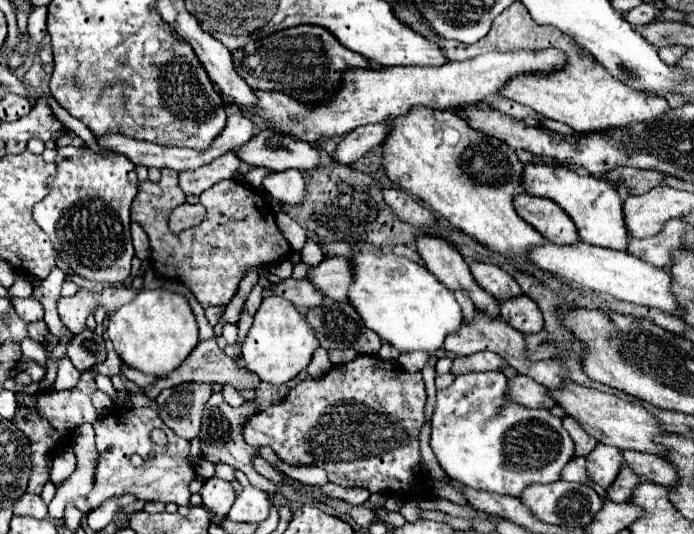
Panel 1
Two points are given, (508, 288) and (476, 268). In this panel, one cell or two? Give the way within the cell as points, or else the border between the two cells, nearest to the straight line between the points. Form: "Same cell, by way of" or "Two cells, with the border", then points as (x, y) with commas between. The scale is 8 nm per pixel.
Same cell, by way of (500, 280)

